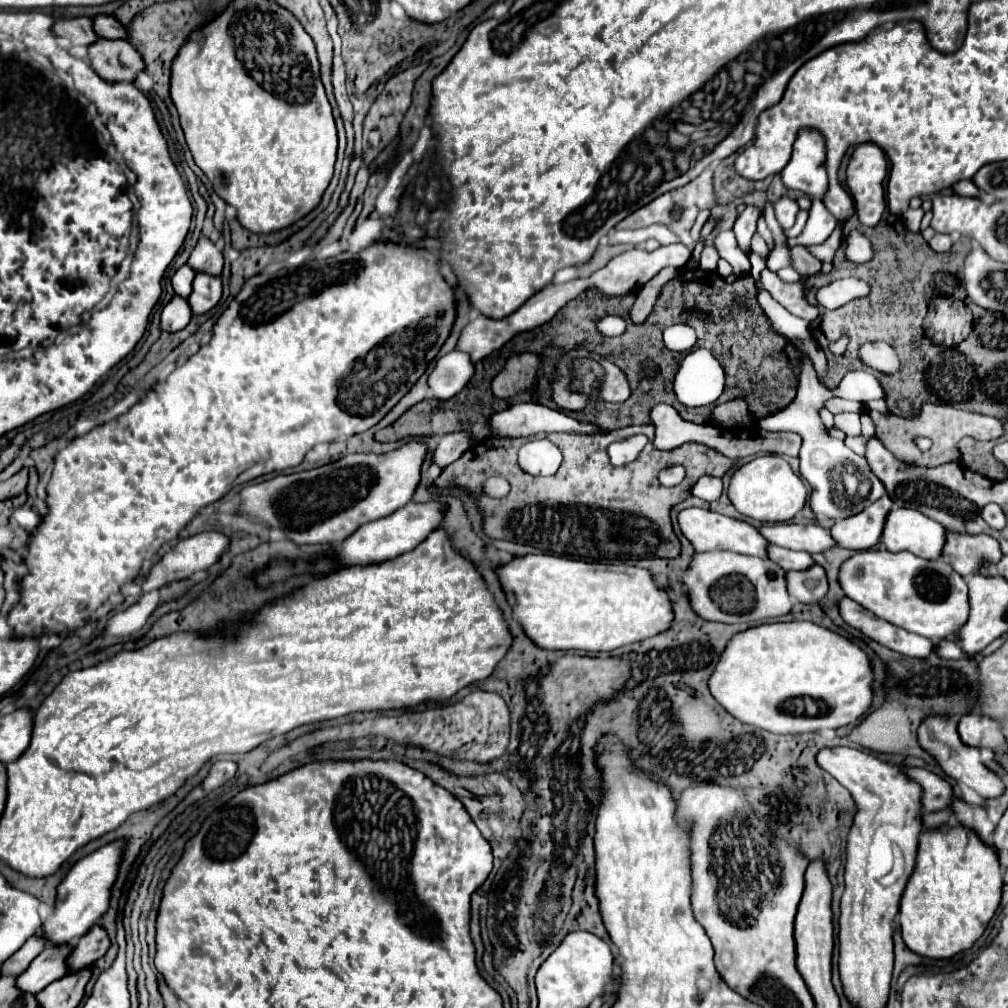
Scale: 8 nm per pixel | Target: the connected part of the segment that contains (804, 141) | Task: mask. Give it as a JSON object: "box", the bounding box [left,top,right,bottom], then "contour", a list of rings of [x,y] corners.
{"box":[780,131,828,199],"contour":[[[818,131],[798,133],[792,159],[780,175],[788,189],[798,189],[812,199],[824,199],[828,177],[824,169],[824,139]]]}

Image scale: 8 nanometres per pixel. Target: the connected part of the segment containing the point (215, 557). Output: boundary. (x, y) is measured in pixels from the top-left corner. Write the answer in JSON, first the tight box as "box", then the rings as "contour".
{"box":[142,531,230,593],"contour":[[[204,531],[178,541],[176,547],[168,551],[158,565],[152,567],[148,581],[142,585],[142,591],[150,593],[154,589],[162,589],[170,581],[186,579],[186,573],[192,575],[194,571],[210,569],[220,561],[228,545],[230,539],[218,531]]]}

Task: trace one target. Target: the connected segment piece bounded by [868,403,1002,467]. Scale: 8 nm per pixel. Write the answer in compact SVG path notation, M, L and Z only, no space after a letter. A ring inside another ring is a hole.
M922 405L918 415L914 417L902 417L894 413L880 413L870 411L868 413L876 425L876 437L886 445L886 449L906 463L916 463L924 467L938 467L944 463L962 463L962 455L958 449L958 441L966 435L974 439L996 439L1002 435L1002 421L970 411L960 411L950 405ZM926 437L932 441L932 447L928 451L920 451L916 447L916 439Z

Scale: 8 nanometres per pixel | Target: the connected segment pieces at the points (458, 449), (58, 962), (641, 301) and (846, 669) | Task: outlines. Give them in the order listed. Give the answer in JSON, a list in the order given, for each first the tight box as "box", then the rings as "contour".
[{"box":[434,433,474,467],"contour":[[[446,433],[446,437],[440,437],[438,441],[438,449],[434,453],[434,461],[438,467],[446,467],[450,463],[454,463],[456,459],[462,457],[462,453],[466,453],[472,445],[474,445],[474,437],[470,437],[470,433]]]},{"box":[18,945,72,993],"contour":[[[48,945],[18,977],[18,987],[30,993],[40,993],[50,981],[64,977],[70,949],[72,945]]]},{"box":[630,267,678,323],"contour":[[[666,267],[666,269],[662,269],[656,277],[652,277],[652,279],[640,289],[640,293],[636,295],[636,301],[634,301],[632,309],[630,309],[630,319],[632,319],[634,323],[642,323],[642,321],[650,315],[650,311],[652,311],[652,307],[654,307],[654,301],[656,301],[660,289],[662,289],[662,285],[668,283],[676,273],[678,273],[678,271],[676,271],[674,267]]]},{"box":[710,623,874,735],"contour":[[[772,623],[736,633],[722,653],[710,681],[712,697],[742,723],[778,735],[818,733],[820,729],[840,729],[870,713],[874,695],[874,669],[870,657],[848,637],[816,623]]]}]

